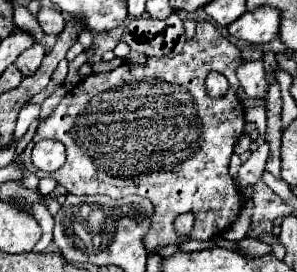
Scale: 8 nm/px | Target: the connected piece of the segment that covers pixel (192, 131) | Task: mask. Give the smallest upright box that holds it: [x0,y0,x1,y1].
[23,20,245,252]

